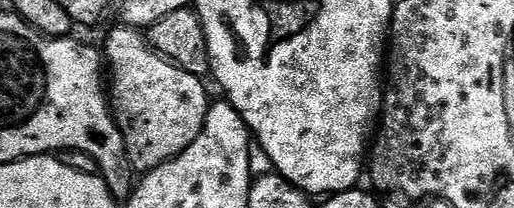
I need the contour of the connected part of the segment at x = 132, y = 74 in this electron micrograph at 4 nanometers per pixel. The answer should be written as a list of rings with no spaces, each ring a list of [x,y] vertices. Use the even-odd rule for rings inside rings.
[[[119,24],[106,37],[104,48],[104,69],[108,74],[108,104],[114,114],[114,122],[122,133],[126,144],[126,154],[130,160],[131,170],[135,174],[151,173],[156,167],[176,159],[192,143],[196,143],[196,135],[204,127],[206,112],[210,109],[211,98],[206,98],[206,81],[203,78],[184,71],[179,65],[172,64],[167,57],[161,57],[141,29],[133,29]]]

